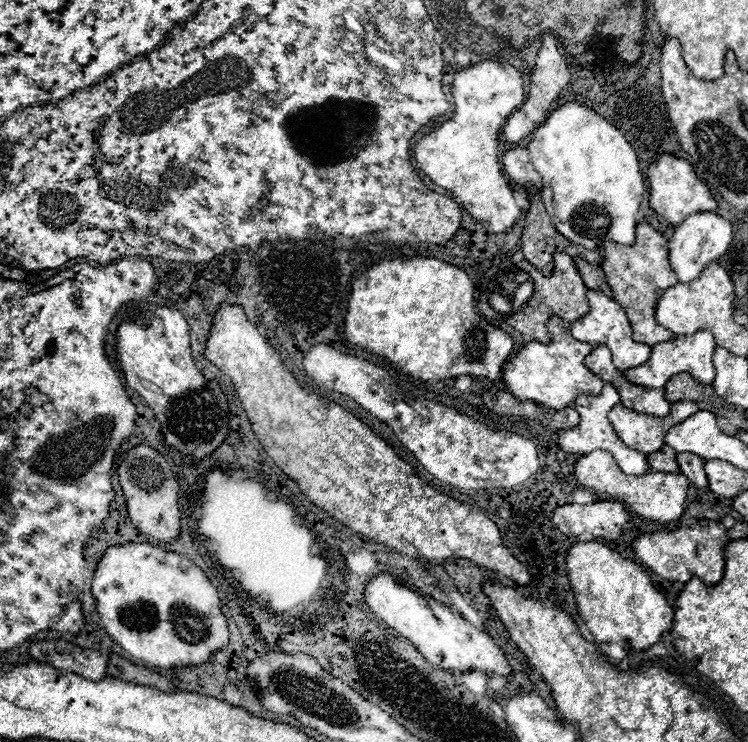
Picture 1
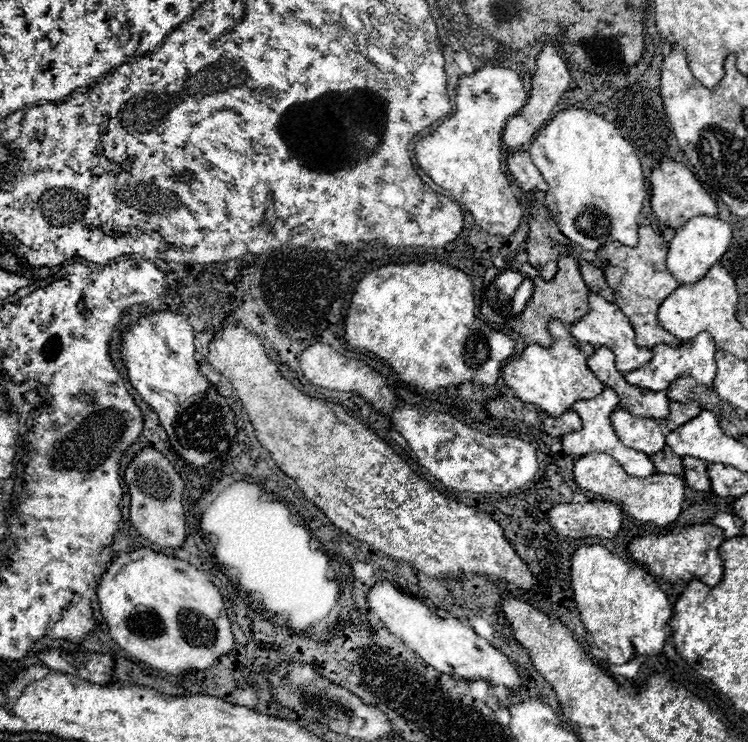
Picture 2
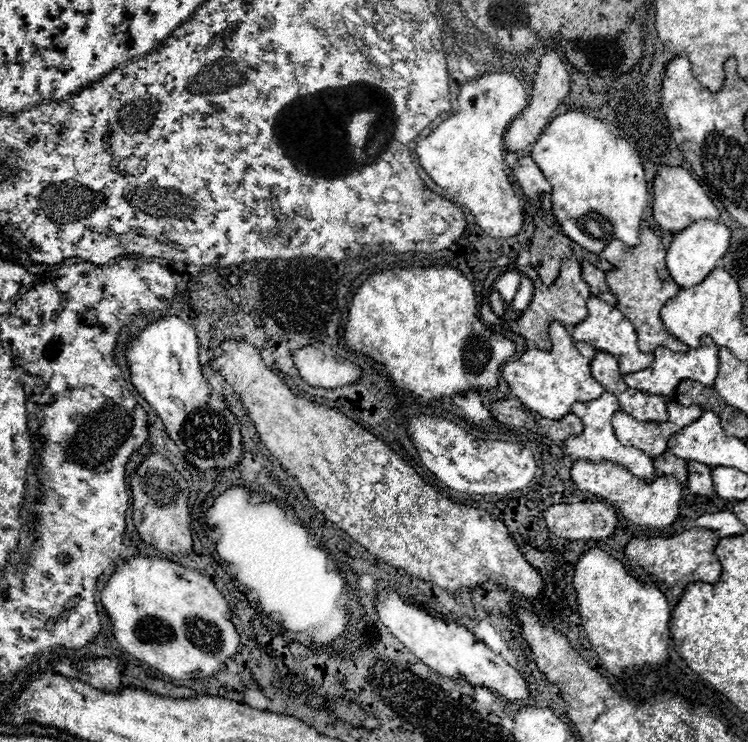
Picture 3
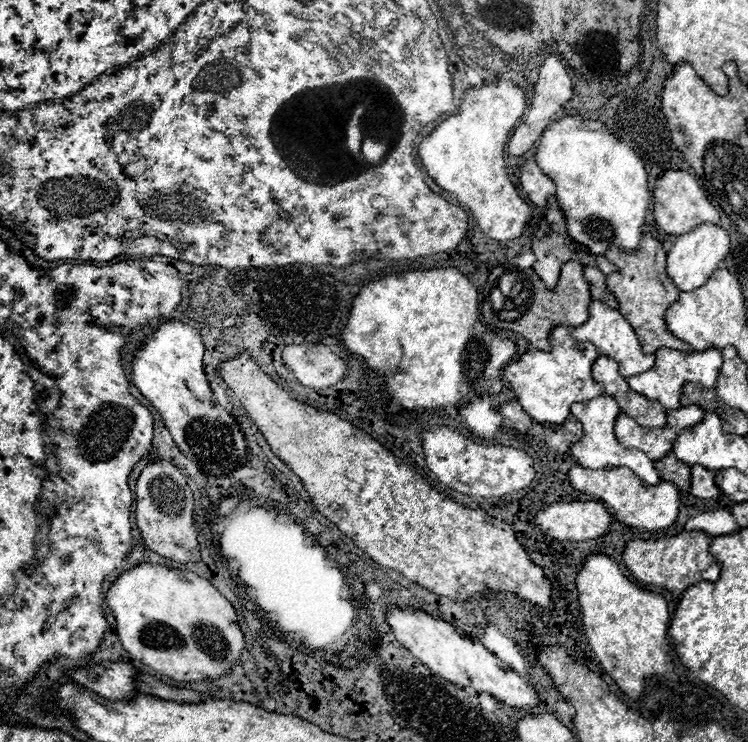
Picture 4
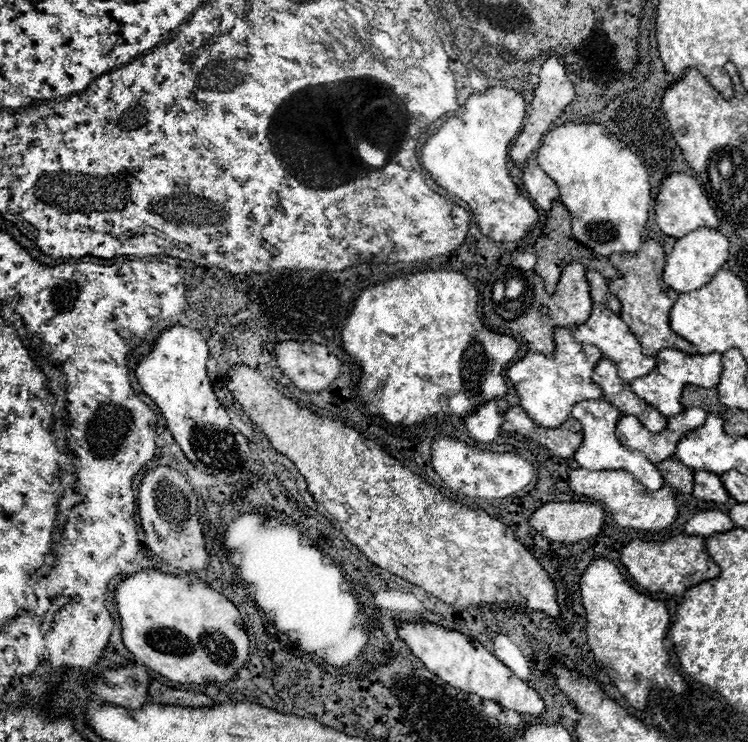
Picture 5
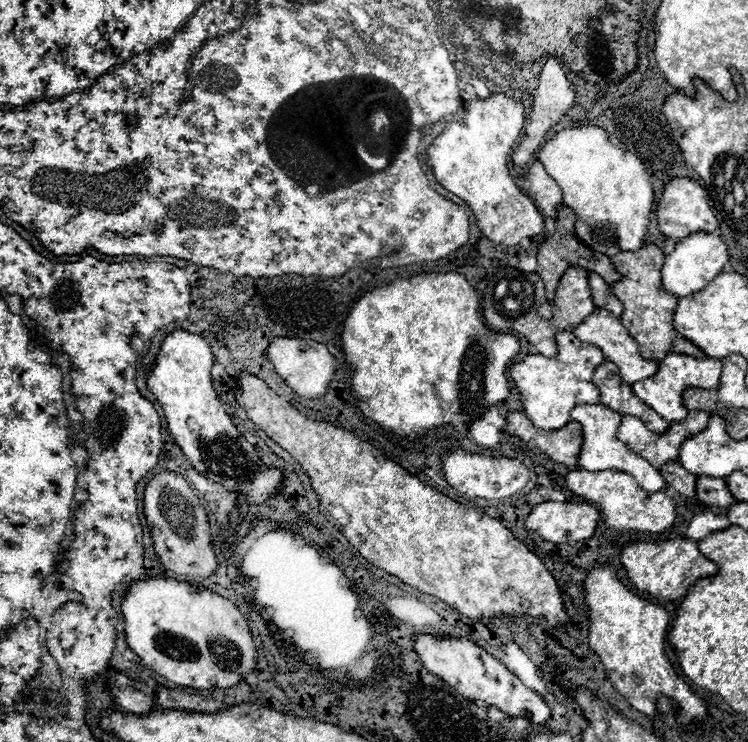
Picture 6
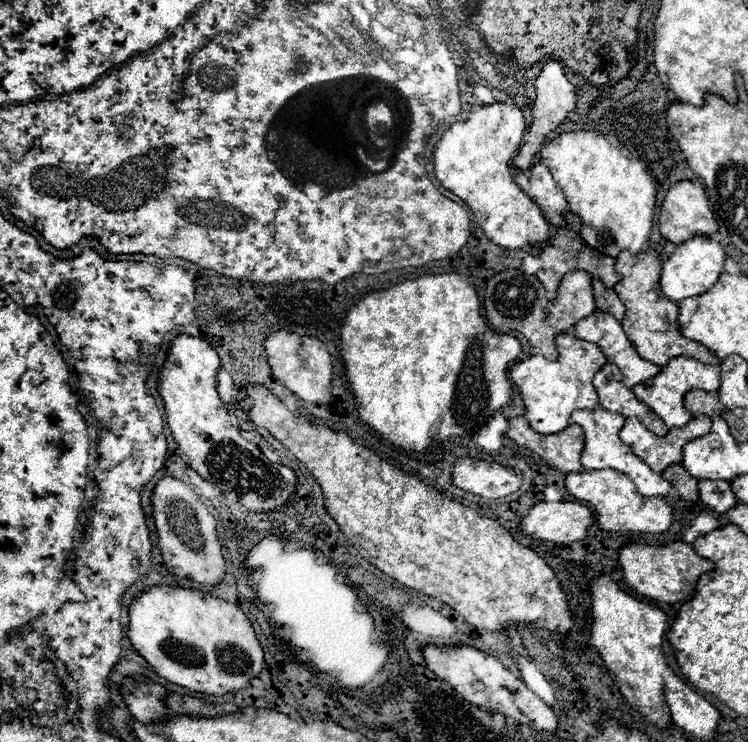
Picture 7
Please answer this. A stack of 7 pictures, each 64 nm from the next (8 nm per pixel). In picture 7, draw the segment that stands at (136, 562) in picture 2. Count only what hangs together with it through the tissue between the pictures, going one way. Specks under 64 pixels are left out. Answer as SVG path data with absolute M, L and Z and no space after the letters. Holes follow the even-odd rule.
M154 584L132 600L128 608L128 620L128 640L152 666L152 670L168 682L190 688L194 692L224 696L226 692L242 690L264 668L264 654L246 614L238 606L208 592L170 584Z

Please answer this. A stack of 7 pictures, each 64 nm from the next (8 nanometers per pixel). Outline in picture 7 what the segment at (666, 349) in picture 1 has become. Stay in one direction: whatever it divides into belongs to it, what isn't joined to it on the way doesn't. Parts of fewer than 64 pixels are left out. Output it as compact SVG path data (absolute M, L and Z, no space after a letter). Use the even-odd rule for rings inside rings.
M676 356L666 366L662 366L660 376L654 376L652 380L646 380L644 384L636 384L636 388L632 388L632 392L636 394L636 398L640 402L644 402L652 412L656 412L656 416L660 416L668 428L680 428L692 420L692 414L688 410L684 410L684 404L682 404L684 394L692 388L698 388L698 390L720 388L720 366L702 364L688 356Z

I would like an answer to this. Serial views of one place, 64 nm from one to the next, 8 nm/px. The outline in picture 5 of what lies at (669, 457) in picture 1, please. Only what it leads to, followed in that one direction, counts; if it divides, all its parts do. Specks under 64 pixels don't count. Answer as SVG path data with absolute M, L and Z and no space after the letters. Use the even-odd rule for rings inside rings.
M672 456L670 460L664 460L656 466L664 478L664 482L668 486L672 486L678 492L684 494L692 494L692 486L694 486L694 474L692 470L688 470L684 464L678 462L676 456Z

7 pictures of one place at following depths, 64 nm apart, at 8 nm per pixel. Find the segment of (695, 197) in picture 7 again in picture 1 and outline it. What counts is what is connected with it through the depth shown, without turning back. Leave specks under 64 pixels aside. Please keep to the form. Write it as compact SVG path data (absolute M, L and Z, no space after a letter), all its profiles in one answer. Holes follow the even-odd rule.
M660 154L658 160L648 166L648 182L650 182L650 206L656 214L666 218L670 224L678 226L686 216L694 212L712 212L716 210L716 200L706 184L698 178L688 160L676 158L674 154Z

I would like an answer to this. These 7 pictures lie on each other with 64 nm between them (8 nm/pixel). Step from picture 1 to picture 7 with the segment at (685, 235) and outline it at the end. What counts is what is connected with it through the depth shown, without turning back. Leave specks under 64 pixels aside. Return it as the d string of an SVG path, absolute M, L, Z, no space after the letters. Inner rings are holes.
M694 236L686 242L678 244L676 250L662 264L662 280L660 280L662 294L676 302L690 298L690 296L704 294L708 288L712 288L712 284L724 272L724 268L722 268L724 260L726 260L724 246L708 236Z

